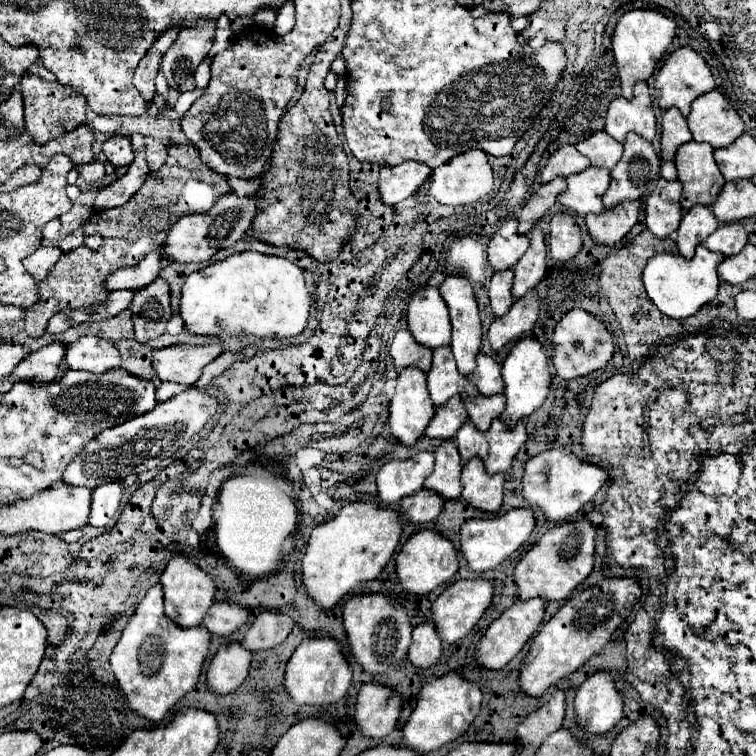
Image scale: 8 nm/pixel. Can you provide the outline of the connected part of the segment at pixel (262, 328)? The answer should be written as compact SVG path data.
M242 252L188 276L182 286L180 316L194 336L294 338L306 330L310 306L312 298L296 264L286 258Z

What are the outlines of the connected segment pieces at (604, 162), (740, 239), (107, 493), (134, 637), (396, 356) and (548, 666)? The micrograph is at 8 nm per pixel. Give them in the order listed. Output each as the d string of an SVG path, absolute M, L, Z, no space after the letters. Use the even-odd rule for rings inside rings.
M598 130L592 136L580 140L576 144L576 148L590 158L590 162L594 166L602 166L602 168L612 168L620 156L622 156L622 144L618 140L614 140L612 136L608 136L606 130Z
M732 222L732 224L720 224L716 232L712 232L706 240L704 246L712 252L720 252L724 256L738 254L748 242L748 234L744 224Z
M108 482L108 484L102 484L100 488L94 488L88 524L90 526L108 526L114 514L118 512L122 492L124 488L120 486L120 482Z
M158 582L138 604L110 656L112 672L120 682L130 708L154 722L160 722L166 712L196 686L212 638L202 626L180 628L178 624L172 624L172 620L164 616L162 600L164 594Z
M408 330L396 332L396 336L390 344L390 356L398 370L416 366L422 372L428 372L428 368L432 364L432 350L424 348L422 344L416 344L414 336Z
M606 578L574 594L530 640L530 650L520 668L520 688L530 696L542 696L560 678L576 672L590 656L606 646L612 632L622 624L640 596L642 590L636 578Z

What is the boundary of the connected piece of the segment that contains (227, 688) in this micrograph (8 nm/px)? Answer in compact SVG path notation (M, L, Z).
M240 642L222 644L208 666L208 686L218 694L234 692L248 676L252 652Z

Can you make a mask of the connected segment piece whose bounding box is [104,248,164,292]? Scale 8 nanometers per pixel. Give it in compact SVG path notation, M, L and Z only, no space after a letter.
M156 248L152 254L142 258L136 266L120 268L108 276L108 282L104 282L104 288L108 292L114 290L140 290L154 282L162 270L162 248Z

